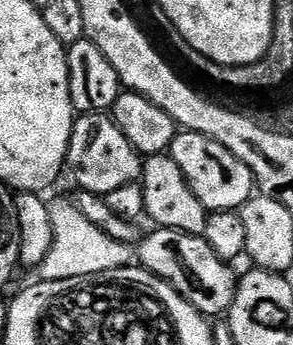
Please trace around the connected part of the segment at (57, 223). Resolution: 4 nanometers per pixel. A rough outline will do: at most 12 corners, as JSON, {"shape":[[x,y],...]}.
{"shape":[[71,199],[52,200],[45,281],[102,276],[133,249],[95,228]]}

